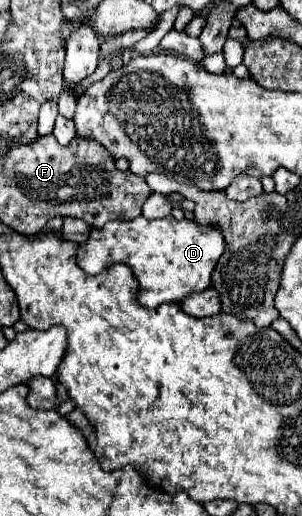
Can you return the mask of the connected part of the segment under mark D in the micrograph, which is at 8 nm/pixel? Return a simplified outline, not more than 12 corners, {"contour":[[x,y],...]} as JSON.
{"contour":[[173,217],[93,229],[77,263],[129,265],[139,303],[211,285],[225,239]]}

